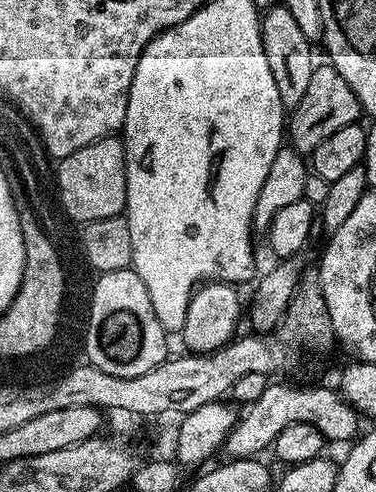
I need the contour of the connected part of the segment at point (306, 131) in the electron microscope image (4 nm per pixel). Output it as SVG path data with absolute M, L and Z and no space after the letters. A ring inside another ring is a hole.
M329 63L319 64L312 71L312 79L308 82L308 88L304 90L304 99L300 99L300 103L296 103L296 107L289 110L289 144L298 153L303 155L313 154L315 147L324 139L328 139L328 135L332 135L335 131L340 131L340 127L348 127L355 124L359 120L358 117L360 117L360 106L352 87L348 87L348 83L344 83L344 75L337 73L333 65Z

